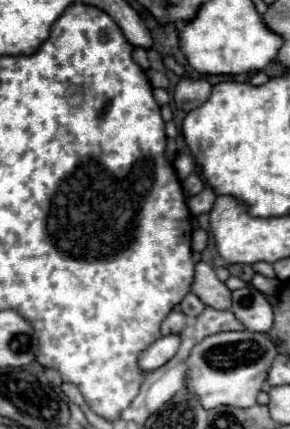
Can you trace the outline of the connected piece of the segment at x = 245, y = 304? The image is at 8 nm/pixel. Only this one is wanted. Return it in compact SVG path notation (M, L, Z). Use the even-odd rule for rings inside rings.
M247 286L241 290L231 292L233 294L233 314L237 320L251 332L269 332L273 326L273 308L267 302L267 298Z

